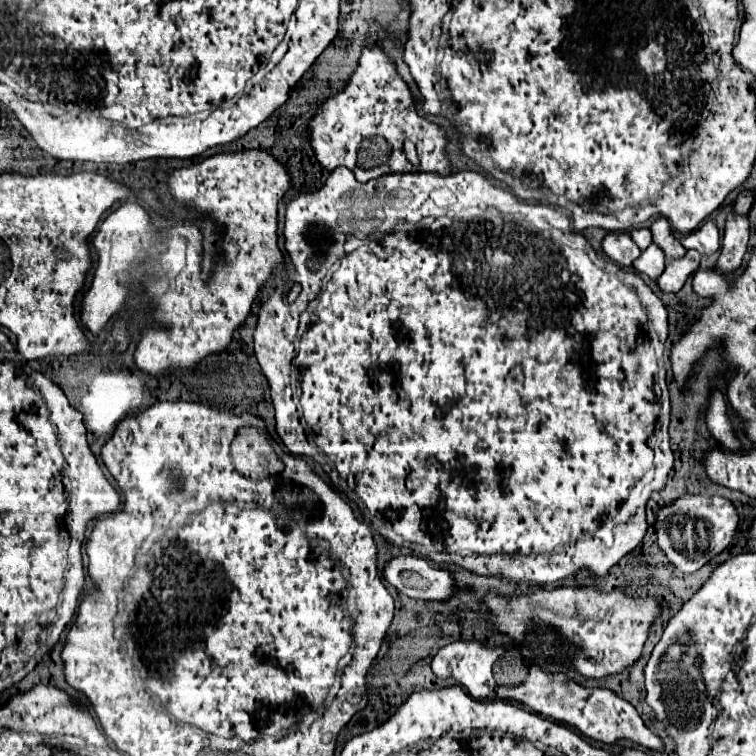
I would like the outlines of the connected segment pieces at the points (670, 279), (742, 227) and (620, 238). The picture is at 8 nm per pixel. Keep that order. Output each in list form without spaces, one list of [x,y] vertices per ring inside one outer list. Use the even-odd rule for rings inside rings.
[[[690,249],[682,259],[668,261],[664,273],[656,279],[656,283],[664,293],[678,293],[686,283],[686,279],[698,269],[698,265],[700,265],[700,253]]]
[[[730,215],[726,221],[720,257],[716,261],[716,271],[720,273],[736,271],[742,265],[746,247],[748,247],[748,219]]]
[[[608,233],[602,239],[602,251],[616,263],[622,267],[630,267],[634,263],[634,259],[640,255],[638,245],[634,245],[634,241],[630,239],[630,235],[624,233]]]

